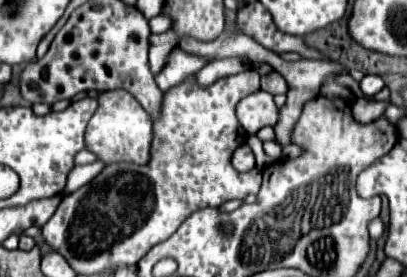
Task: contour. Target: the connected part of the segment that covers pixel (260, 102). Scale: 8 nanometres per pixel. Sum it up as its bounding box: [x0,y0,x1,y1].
[236,90,279,135]

